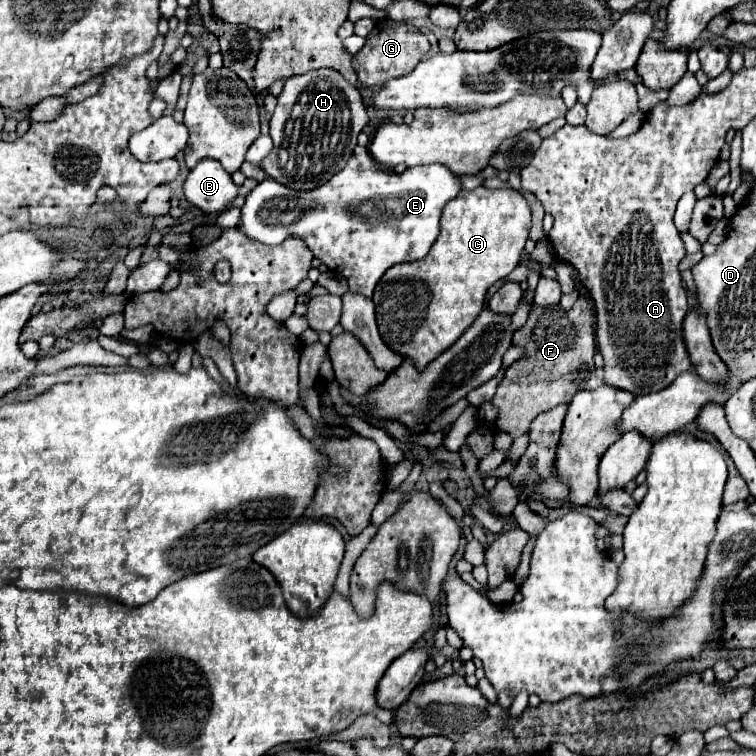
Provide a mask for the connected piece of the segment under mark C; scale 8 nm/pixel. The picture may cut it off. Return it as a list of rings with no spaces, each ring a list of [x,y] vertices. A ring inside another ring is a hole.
[[[476,187],[474,191],[460,191],[460,195],[456,199],[452,199],[452,203],[448,203],[448,207],[444,209],[444,215],[442,215],[442,221],[440,221],[440,237],[436,239],[436,243],[432,245],[432,251],[422,259],[422,261],[416,261],[416,263],[400,263],[396,267],[390,267],[380,283],[376,285],[374,289],[374,305],[376,305],[376,323],[378,323],[378,331],[380,331],[380,337],[382,341],[398,355],[410,359],[418,371],[424,371],[424,367],[434,361],[440,353],[444,353],[448,347],[452,347],[456,343],[456,339],[476,321],[476,317],[480,315],[482,307],[484,307],[484,299],[486,299],[486,293],[488,289],[498,281],[498,279],[504,279],[514,267],[518,267],[520,263],[520,257],[522,257],[522,251],[524,251],[524,245],[526,245],[526,239],[528,239],[528,231],[530,231],[530,207],[526,203],[526,199],[514,191],[514,189],[486,189],[486,187]]]

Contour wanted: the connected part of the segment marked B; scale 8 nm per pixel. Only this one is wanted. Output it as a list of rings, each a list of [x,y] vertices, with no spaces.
[[[202,159],[184,183],[186,199],[204,213],[222,213],[232,205],[238,187],[218,161]]]

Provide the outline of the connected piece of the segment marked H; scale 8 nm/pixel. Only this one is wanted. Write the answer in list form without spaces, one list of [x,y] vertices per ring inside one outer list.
[[[320,69],[288,79],[278,95],[276,111],[270,117],[274,151],[262,159],[260,167],[270,179],[294,191],[310,191],[328,183],[344,169],[366,125],[368,113],[358,89],[346,83],[338,71]]]

